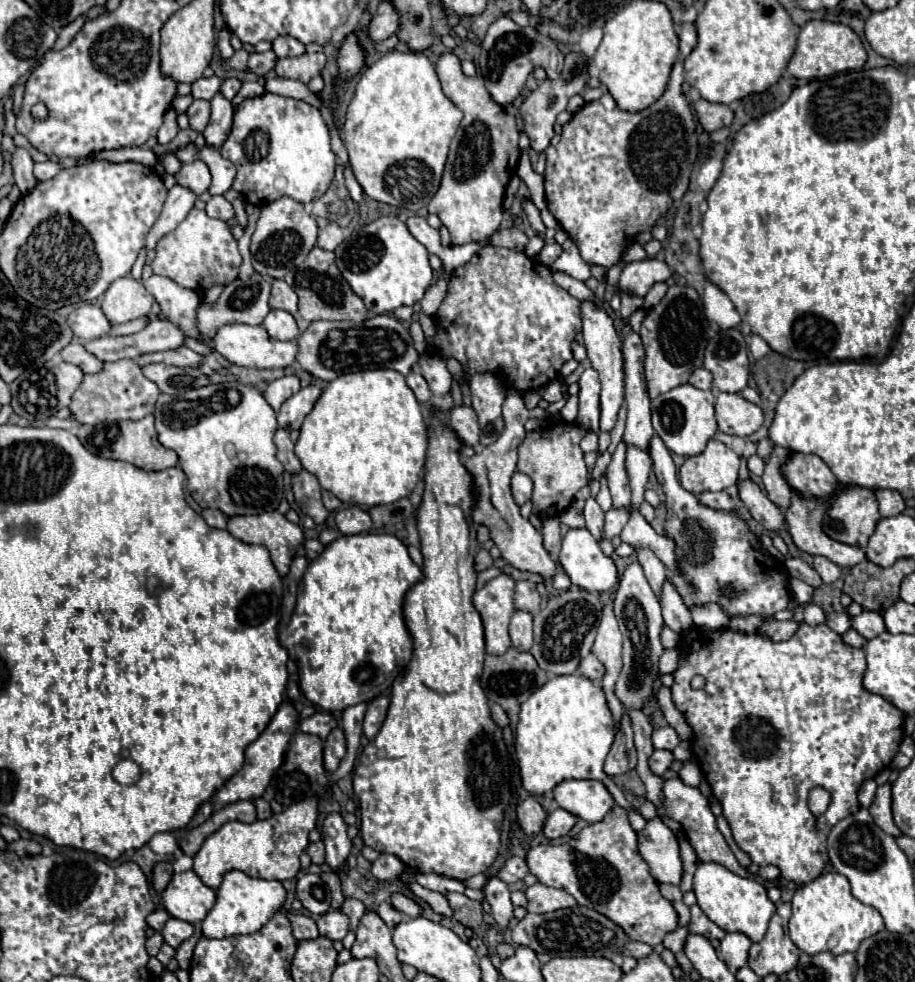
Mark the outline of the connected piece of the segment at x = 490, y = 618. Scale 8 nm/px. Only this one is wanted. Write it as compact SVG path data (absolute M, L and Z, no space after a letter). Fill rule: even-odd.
M501 573L473 595L473 605L481 613L485 627L485 651L491 655L503 655L511 647L507 629L509 619L515 613L513 589L515 581Z

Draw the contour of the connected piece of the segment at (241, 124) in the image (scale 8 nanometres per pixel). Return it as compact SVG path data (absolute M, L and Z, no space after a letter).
M273 93L245 99L237 107L233 129L221 149L221 155L239 165L233 189L251 205L263 205L283 195L299 203L311 203L327 191L335 171L329 127L321 111L305 101Z

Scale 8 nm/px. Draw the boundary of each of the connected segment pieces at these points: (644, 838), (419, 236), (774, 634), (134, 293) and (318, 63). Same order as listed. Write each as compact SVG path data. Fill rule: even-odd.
M659 817L649 821L639 833L639 853L659 883L681 883L683 863L679 857L679 843Z
M413 215L413 217L407 219L407 227L409 227L411 235L413 235L419 243L427 247L429 253L439 255L439 253L443 251L443 247L441 247L441 243L439 243L439 231L433 229L433 227L427 223L427 219Z
M765 621L759 629L757 629L757 633L759 635L765 635L765 637L769 637L771 641L787 641L787 639L791 639L791 635L797 631L797 623L795 621Z
M121 277L111 283L103 297L103 313L111 325L139 319L151 311L153 295L133 277Z
M303 53L299 57L287 57L277 61L277 75L287 79L297 79L301 83L309 83L315 75L321 73L325 67L325 53Z

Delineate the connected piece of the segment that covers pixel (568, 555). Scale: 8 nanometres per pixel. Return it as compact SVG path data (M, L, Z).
M587 529L567 531L559 559L571 583L585 591L611 593L619 583L615 561L603 555L597 541Z

